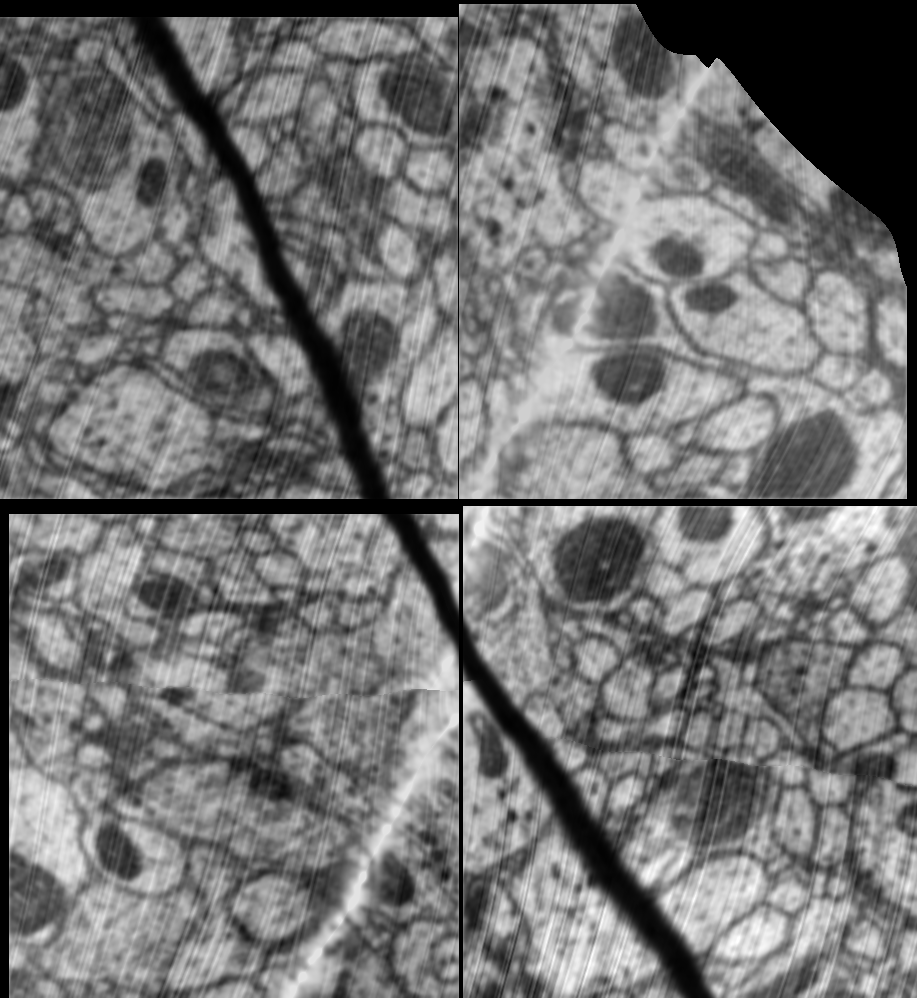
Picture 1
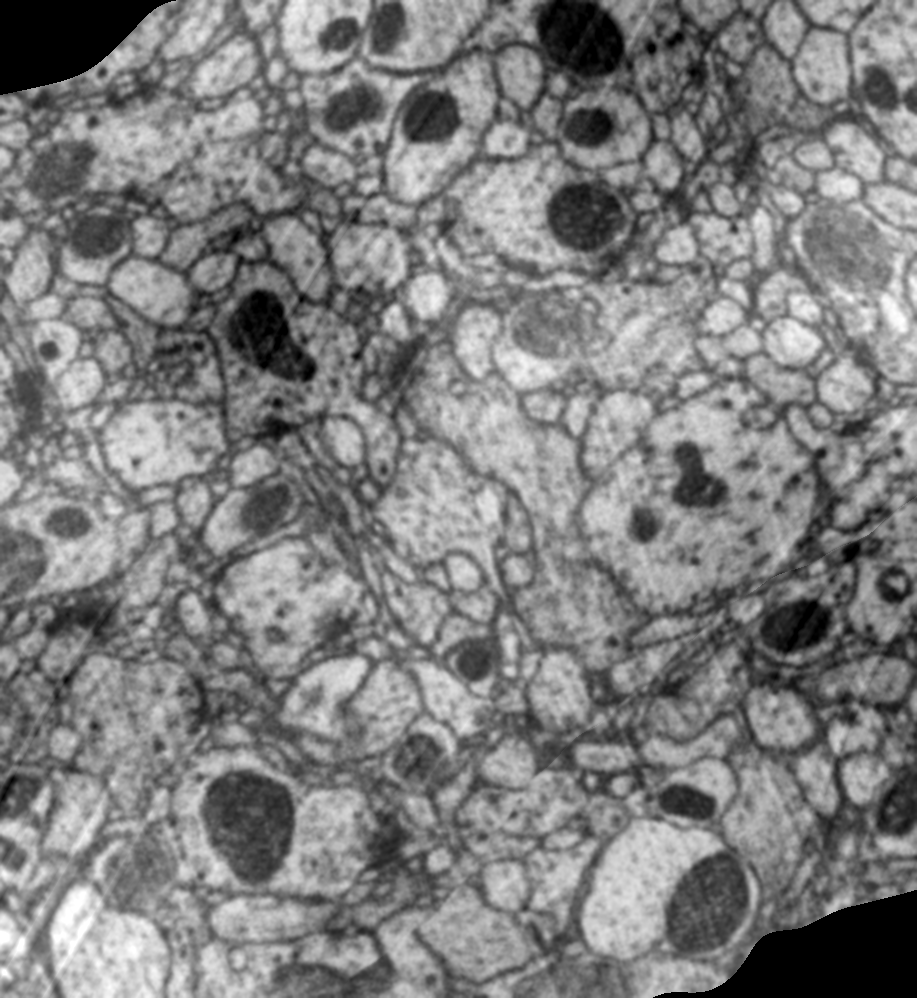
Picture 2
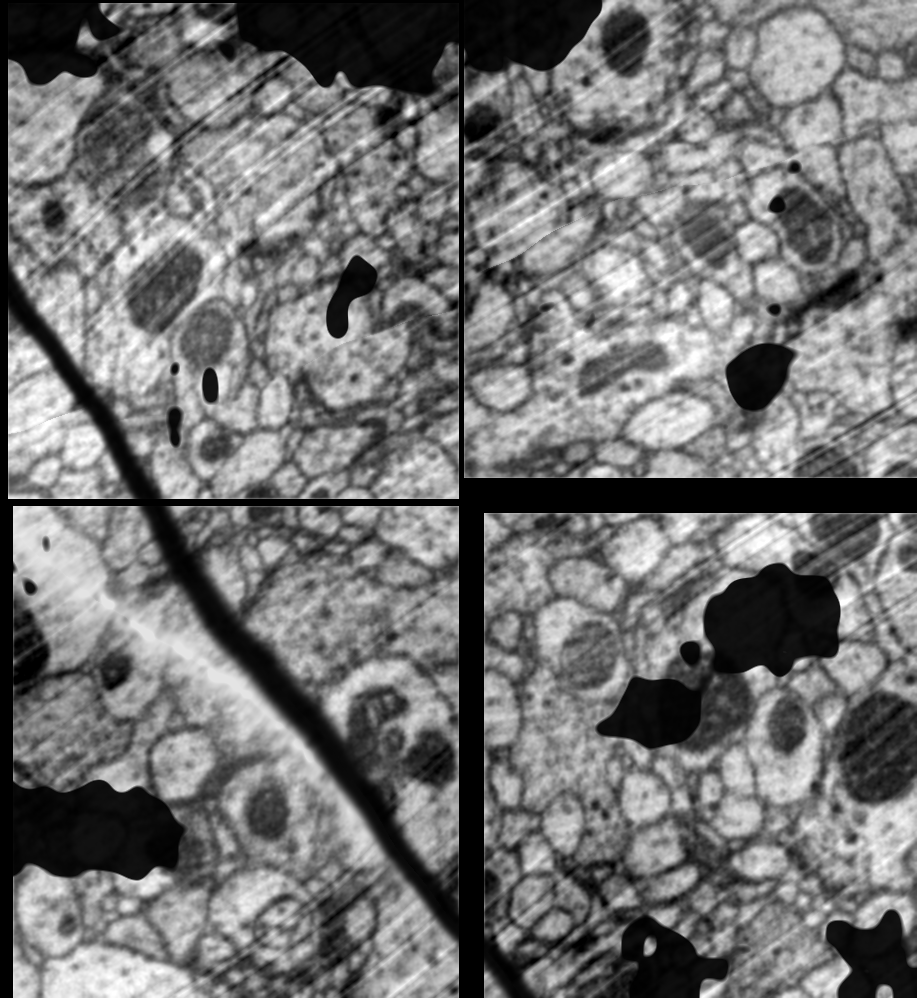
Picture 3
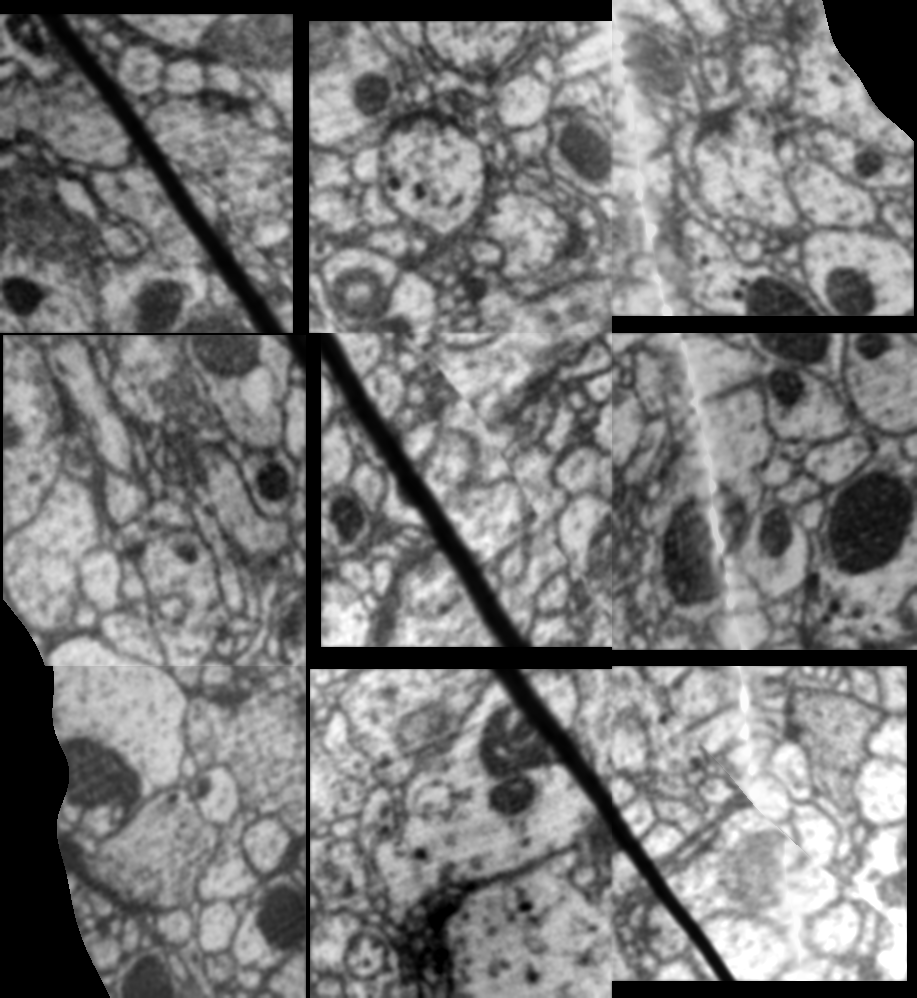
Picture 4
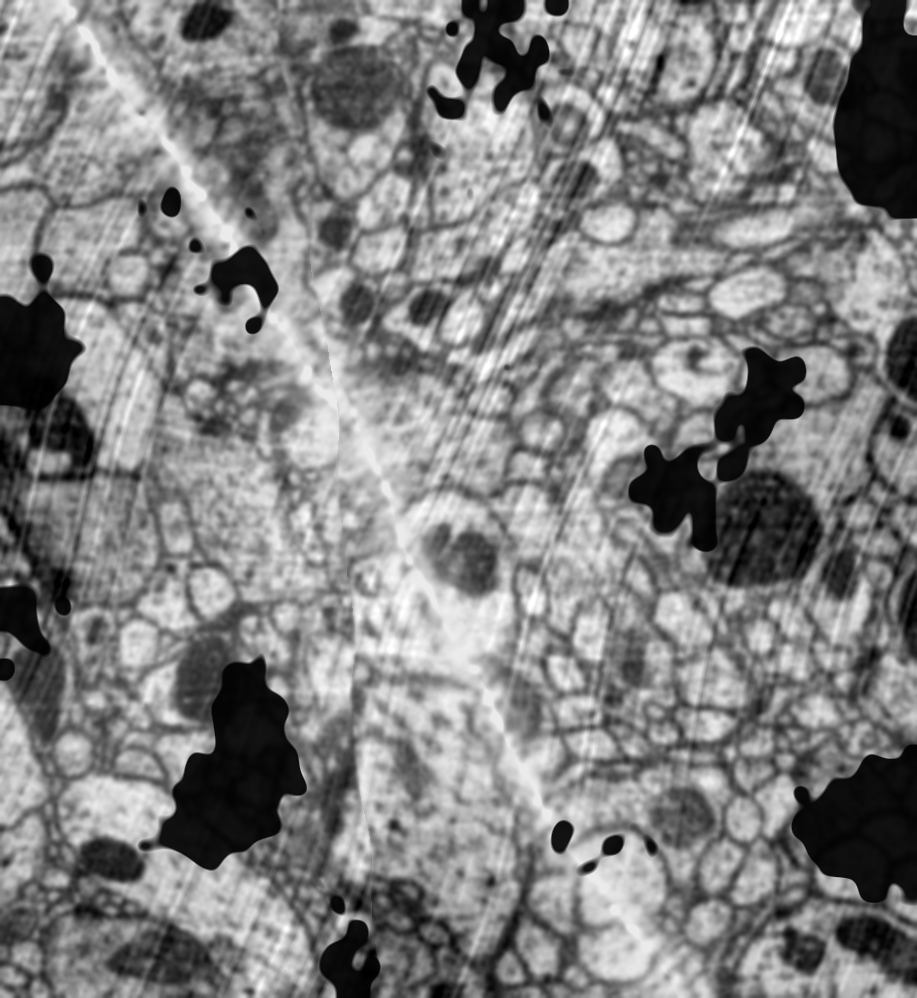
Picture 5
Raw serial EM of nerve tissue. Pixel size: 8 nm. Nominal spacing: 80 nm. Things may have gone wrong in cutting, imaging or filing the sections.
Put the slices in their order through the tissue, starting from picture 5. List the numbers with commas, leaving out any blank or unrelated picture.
5, 4, 3, 1, 2

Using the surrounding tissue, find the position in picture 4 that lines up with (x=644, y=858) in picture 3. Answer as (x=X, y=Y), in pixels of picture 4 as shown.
(x=690, y=716)

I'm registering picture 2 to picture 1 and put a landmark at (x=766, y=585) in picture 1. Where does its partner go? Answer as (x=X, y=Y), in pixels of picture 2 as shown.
(x=665, y=100)

